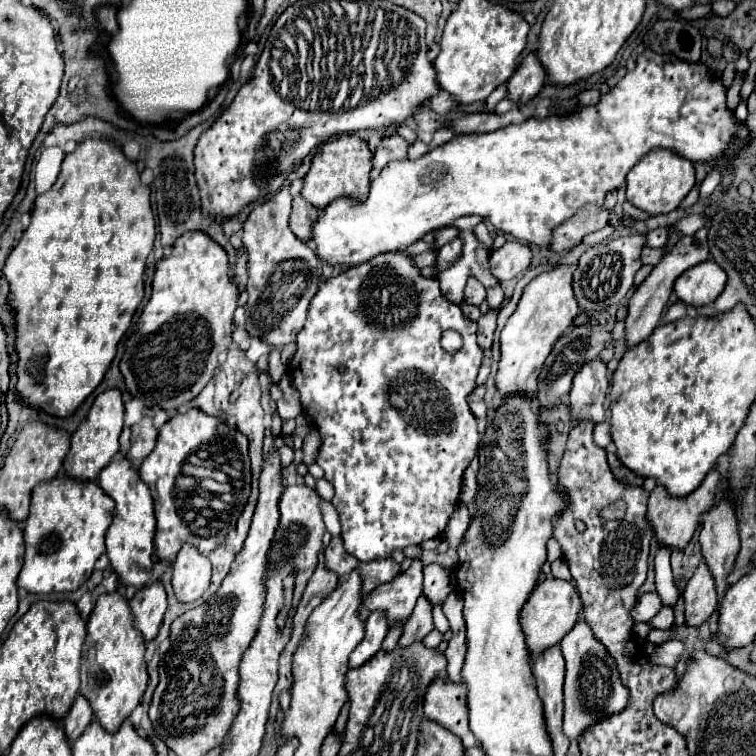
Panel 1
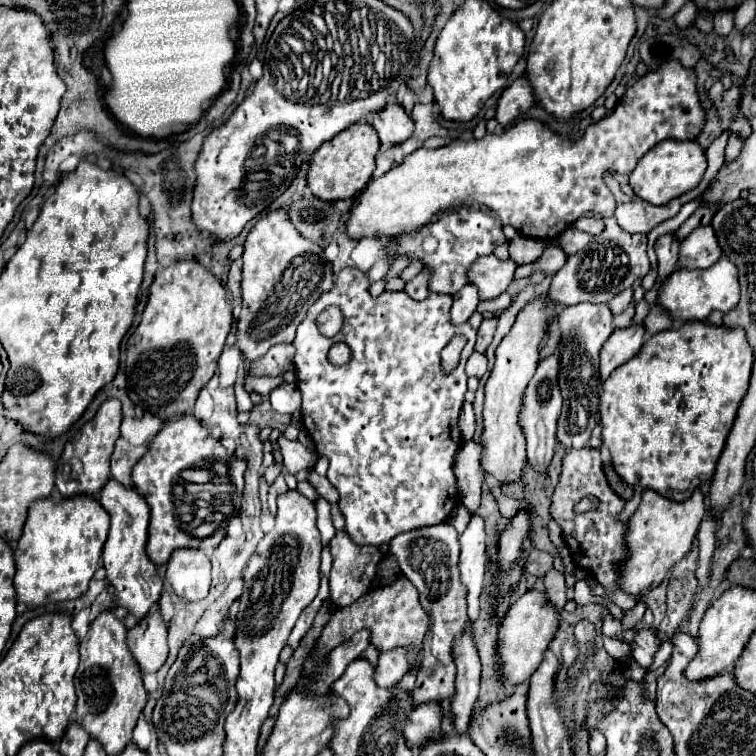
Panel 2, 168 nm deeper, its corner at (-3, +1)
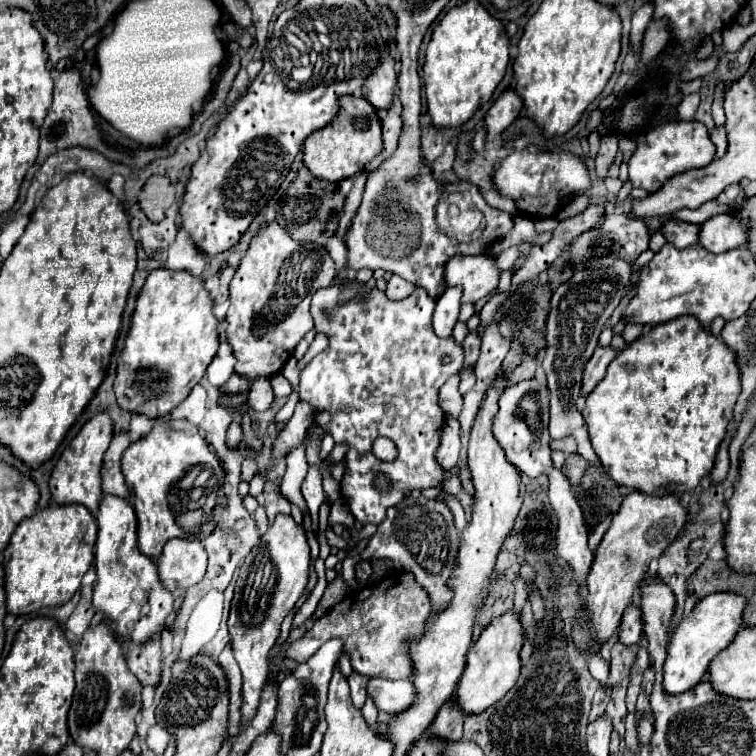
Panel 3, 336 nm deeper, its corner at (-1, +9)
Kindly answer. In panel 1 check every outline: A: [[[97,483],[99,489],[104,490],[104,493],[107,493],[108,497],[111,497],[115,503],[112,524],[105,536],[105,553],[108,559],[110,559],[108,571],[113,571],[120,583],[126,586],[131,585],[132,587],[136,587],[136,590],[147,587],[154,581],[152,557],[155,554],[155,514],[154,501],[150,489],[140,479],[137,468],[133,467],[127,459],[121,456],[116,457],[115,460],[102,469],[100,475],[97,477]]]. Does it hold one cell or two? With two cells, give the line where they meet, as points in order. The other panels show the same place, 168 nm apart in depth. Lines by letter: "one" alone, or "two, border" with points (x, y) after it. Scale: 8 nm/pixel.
A: one

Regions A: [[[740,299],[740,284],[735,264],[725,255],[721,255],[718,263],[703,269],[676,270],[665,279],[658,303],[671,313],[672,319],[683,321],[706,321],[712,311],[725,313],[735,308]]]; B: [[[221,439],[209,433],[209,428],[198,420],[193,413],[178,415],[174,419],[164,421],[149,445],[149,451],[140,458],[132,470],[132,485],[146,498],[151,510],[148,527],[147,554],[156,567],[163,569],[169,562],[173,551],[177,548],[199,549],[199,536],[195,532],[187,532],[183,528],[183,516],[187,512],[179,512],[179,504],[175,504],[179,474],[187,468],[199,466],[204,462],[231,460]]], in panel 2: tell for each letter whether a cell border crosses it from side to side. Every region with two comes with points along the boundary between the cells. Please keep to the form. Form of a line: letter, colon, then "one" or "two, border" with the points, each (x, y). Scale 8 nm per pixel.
A: one
B: one

